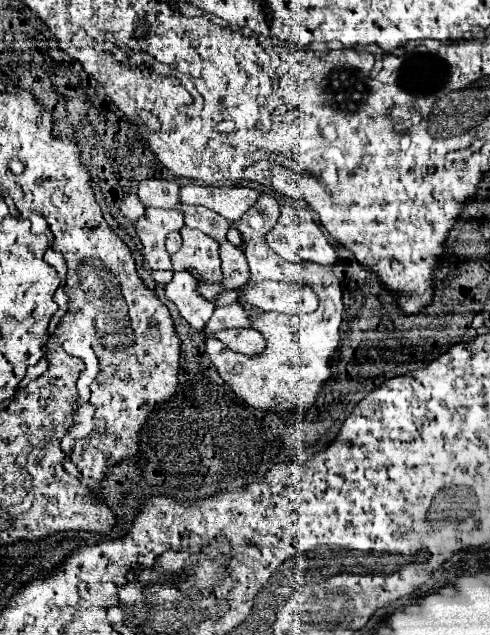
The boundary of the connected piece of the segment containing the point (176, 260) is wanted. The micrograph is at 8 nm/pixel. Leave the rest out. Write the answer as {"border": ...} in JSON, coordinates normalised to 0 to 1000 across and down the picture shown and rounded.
{"border":[[[376,359],[376,391],[349,403],[349,414],[359,428],[402,425],[416,435],[412,444],[437,447],[441,441],[449,441],[451,409],[445,381],[408,362]]]}

